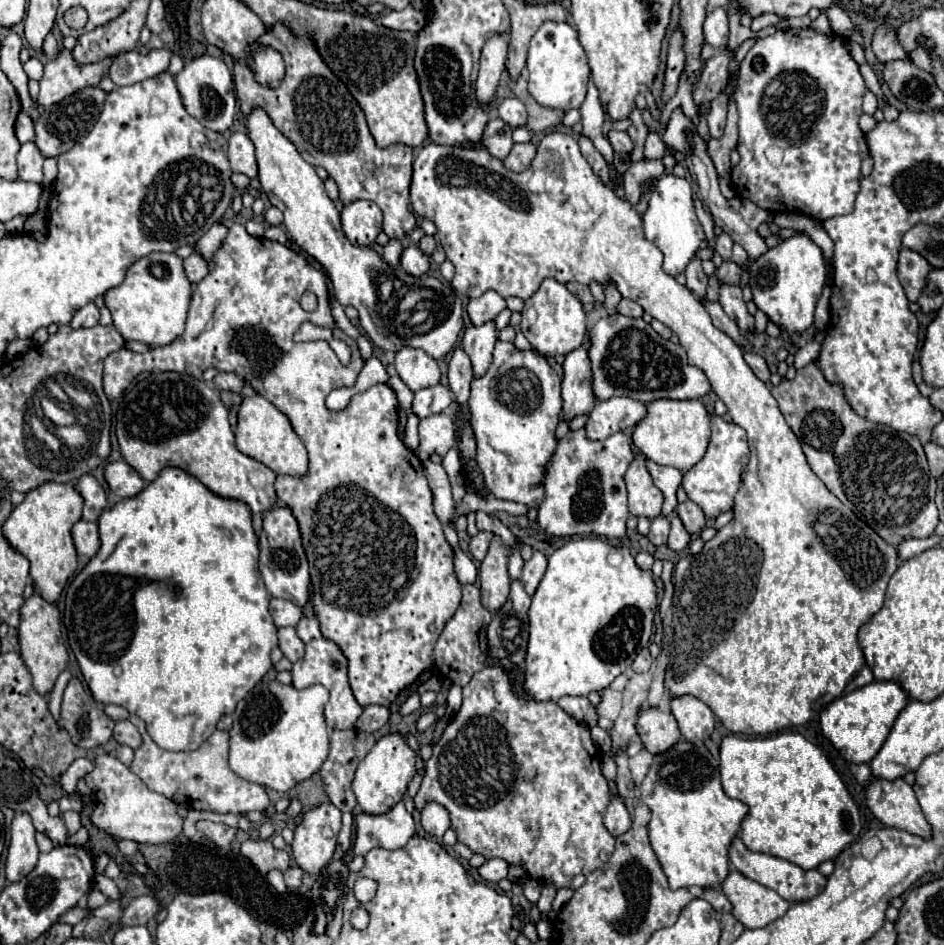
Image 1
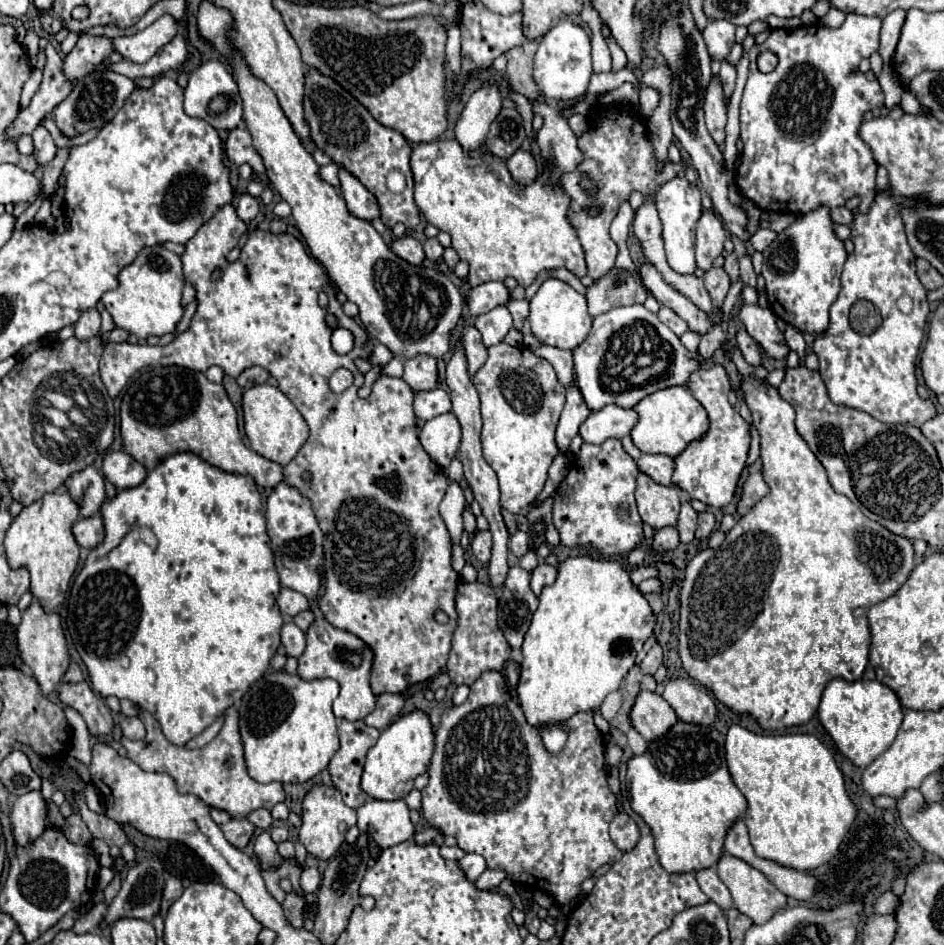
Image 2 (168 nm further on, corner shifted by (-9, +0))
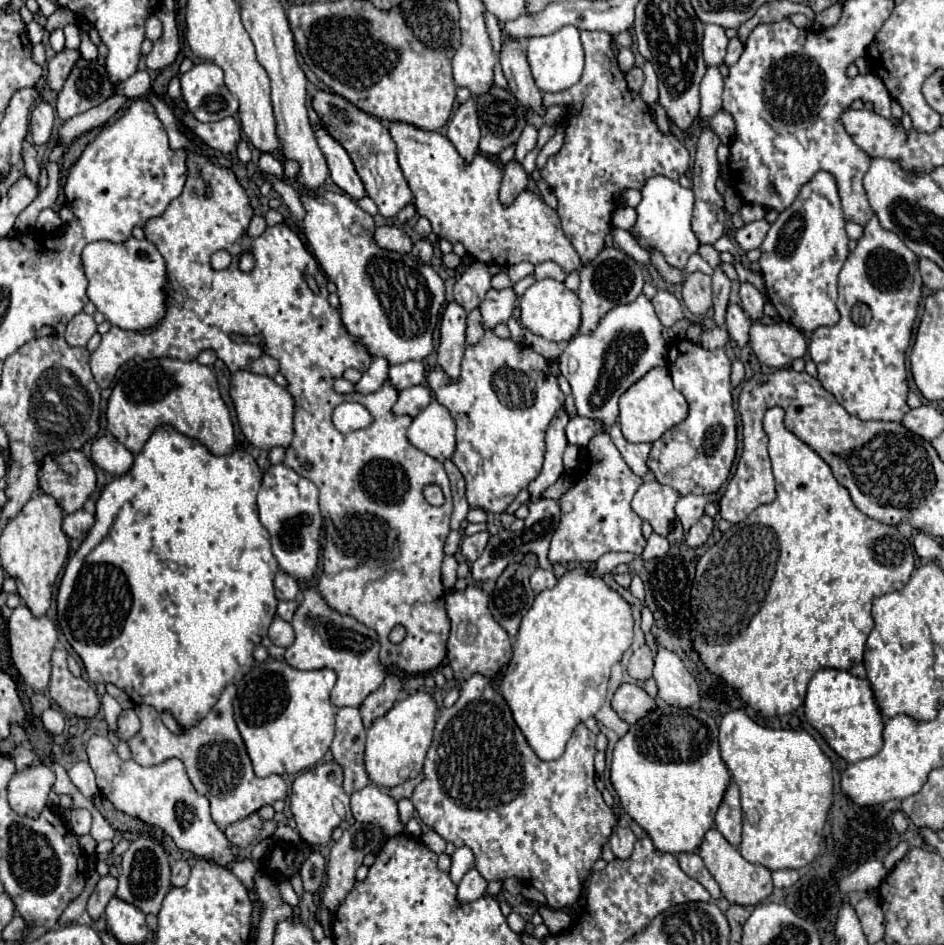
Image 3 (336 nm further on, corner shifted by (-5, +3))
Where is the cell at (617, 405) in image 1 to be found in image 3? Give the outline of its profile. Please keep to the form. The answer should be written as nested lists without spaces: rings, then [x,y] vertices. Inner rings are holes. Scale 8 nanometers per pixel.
[[[574,416],[568,426],[566,426],[566,438],[570,444],[576,444],[580,448],[586,448],[588,442],[606,432],[604,424],[600,420],[590,420],[590,418],[582,418],[582,416]]]

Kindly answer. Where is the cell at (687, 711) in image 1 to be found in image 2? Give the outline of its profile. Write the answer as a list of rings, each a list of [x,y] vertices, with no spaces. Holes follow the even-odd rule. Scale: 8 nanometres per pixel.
[[[668,679],[662,697],[670,703],[676,715],[686,723],[712,725],[716,719],[716,705],[712,697],[686,679]]]

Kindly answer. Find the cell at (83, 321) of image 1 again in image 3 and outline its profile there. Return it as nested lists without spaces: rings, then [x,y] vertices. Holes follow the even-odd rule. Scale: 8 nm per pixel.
[[[80,312],[66,326],[66,342],[70,346],[86,346],[86,342],[96,334],[96,322],[92,316]]]

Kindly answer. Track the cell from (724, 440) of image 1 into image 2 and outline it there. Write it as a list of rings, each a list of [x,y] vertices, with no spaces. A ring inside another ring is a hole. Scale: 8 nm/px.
[[[704,363],[700,369],[692,371],[686,383],[686,389],[694,395],[694,399],[706,409],[710,427],[708,431],[692,441],[680,455],[674,457],[674,475],[672,483],[684,489],[692,499],[700,499],[710,507],[726,507],[734,493],[740,479],[740,473],[746,465],[748,447],[750,447],[750,431],[748,423],[738,415],[738,411],[728,403],[730,393],[730,379],[722,365]]]

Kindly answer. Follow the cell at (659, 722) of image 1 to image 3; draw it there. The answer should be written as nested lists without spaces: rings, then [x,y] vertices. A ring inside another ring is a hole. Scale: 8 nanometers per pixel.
[[[622,684],[612,698],[612,708],[624,722],[634,724],[634,720],[640,720],[646,716],[646,712],[652,712],[656,708],[656,702],[646,694],[644,688],[636,684]]]

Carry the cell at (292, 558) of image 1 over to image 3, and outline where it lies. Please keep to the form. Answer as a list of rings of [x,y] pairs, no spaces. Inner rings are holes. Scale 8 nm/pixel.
[[[284,464],[270,466],[258,492],[258,510],[260,522],[270,534],[272,554],[276,556],[280,570],[294,576],[298,582],[312,580],[318,564],[318,536],[322,528],[322,516],[318,510],[318,488]]]

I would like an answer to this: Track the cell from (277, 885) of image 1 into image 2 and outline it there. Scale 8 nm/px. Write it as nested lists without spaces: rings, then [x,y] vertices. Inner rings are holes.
[[[288,893],[284,903],[282,903],[282,909],[288,917],[288,921],[294,925],[294,927],[302,927],[304,925],[304,919],[302,919],[302,907],[304,907],[304,899],[294,895],[294,893]]]

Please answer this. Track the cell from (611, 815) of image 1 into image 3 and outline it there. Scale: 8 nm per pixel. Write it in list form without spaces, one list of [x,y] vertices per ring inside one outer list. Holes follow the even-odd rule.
[[[620,824],[614,826],[612,836],[610,836],[610,846],[616,858],[628,858],[632,854],[632,848],[636,844],[636,836],[630,828],[624,828]]]

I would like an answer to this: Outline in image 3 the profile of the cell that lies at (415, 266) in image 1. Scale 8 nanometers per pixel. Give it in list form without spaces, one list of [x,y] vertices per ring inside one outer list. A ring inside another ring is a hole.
[[[380,226],[376,228],[374,232],[374,240],[380,248],[386,248],[386,250],[392,250],[392,252],[402,252],[402,254],[410,254],[412,250],[412,240],[410,236],[396,228],[396,226]]]

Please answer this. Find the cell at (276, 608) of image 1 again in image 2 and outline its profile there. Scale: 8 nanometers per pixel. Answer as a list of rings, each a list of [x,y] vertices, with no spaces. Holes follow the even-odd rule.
[[[282,587],[280,597],[278,597],[278,607],[280,607],[280,613],[284,617],[294,617],[296,613],[308,609],[308,599],[302,593],[294,591],[294,589]]]

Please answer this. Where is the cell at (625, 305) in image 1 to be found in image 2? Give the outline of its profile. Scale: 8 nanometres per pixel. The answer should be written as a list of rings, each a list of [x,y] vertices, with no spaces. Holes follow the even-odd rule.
[[[612,267],[604,277],[586,287],[588,313],[598,317],[614,307],[634,305],[646,301],[646,289],[634,271]]]

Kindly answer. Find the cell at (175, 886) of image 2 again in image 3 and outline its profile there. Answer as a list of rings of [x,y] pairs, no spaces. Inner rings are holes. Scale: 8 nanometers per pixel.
[[[180,860],[180,862],[176,862],[176,864],[172,866],[170,882],[172,882],[172,886],[182,888],[182,884],[186,884],[188,876],[190,876],[190,864],[188,864],[188,862],[184,862],[184,860]]]

